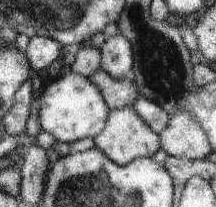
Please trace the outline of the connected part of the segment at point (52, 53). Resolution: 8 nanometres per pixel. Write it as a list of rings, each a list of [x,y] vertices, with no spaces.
[[[33,36],[26,51],[31,66],[37,74],[46,74],[51,65],[57,63],[63,53],[63,43],[51,36]]]

